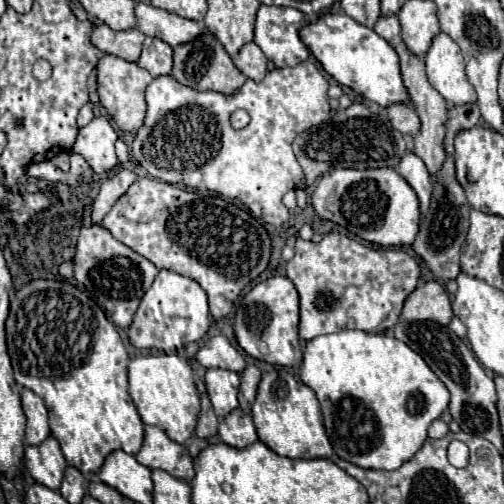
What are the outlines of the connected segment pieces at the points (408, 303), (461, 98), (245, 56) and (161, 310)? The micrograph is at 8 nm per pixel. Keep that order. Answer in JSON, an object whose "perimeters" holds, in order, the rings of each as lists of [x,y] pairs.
{"perimeters":[[[[426,281],[408,295],[402,309],[402,319],[406,321],[436,321],[448,325],[452,319],[452,307],[446,289],[438,281]]],[[[446,33],[436,35],[424,61],[430,85],[448,103],[456,103],[456,107],[460,107],[460,103],[476,103],[476,91],[464,73],[464,57]]],[[[246,43],[234,59],[234,65],[252,81],[262,81],[268,71],[268,59],[264,57],[262,49],[256,43]]],[[[162,269],[140,301],[140,307],[128,329],[128,339],[136,349],[158,349],[164,353],[176,353],[188,343],[202,339],[208,327],[210,313],[204,289],[194,279]]]]}

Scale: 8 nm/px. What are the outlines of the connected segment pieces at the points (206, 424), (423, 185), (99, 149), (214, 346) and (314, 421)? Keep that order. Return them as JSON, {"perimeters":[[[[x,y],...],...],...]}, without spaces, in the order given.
{"perimeters":[[[[198,379],[198,389],[200,389],[200,399],[202,399],[202,413],[198,417],[198,425],[196,425],[196,435],[200,439],[208,439],[208,437],[214,437],[218,433],[218,419],[214,415],[214,409],[210,405],[210,399],[206,395],[206,387],[204,387],[204,381]]],[[[406,151],[406,155],[402,157],[402,161],[398,165],[398,173],[404,175],[408,185],[416,191],[418,201],[420,201],[422,221],[424,221],[424,215],[426,215],[428,203],[430,203],[430,195],[432,195],[432,177],[430,177],[424,161],[420,157],[416,157],[412,151]]],[[[100,115],[100,117],[94,117],[84,129],[78,131],[76,143],[72,145],[70,153],[82,155],[94,173],[106,175],[118,165],[118,159],[114,153],[116,139],[118,135],[110,125],[110,121]]],[[[224,335],[210,337],[204,347],[196,353],[196,359],[206,367],[220,367],[220,369],[230,369],[236,373],[242,373],[244,367],[248,365],[244,357],[236,351],[236,347],[230,345],[230,341]]],[[[272,369],[264,373],[258,385],[256,401],[252,405],[252,419],[260,441],[282,457],[316,459],[316,457],[332,455],[332,445],[328,441],[324,423],[322,423],[320,403],[314,391],[286,371]]]]}

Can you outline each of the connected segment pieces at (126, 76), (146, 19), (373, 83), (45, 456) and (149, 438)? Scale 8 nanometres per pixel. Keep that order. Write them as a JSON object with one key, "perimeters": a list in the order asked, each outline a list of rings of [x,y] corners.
{"perimeters":[[[[104,55],[96,65],[96,81],[98,81],[100,103],[114,119],[118,129],[124,133],[136,133],[144,123],[144,115],[146,115],[144,89],[152,81],[152,75],[148,75],[148,71],[138,67],[138,63],[130,63],[114,55]]],[[[138,3],[136,5],[138,29],[148,37],[158,37],[166,41],[170,47],[180,43],[190,43],[196,35],[204,35],[204,27],[192,19],[184,19],[180,15],[168,13],[164,9],[156,9],[152,5]]],[[[322,13],[316,21],[310,21],[308,27],[300,29],[300,37],[308,51],[318,59],[328,75],[332,75],[340,85],[354,89],[366,99],[388,107],[398,101],[408,101],[406,87],[400,77],[398,55],[374,29],[368,29],[356,23],[344,13]]],[[[48,437],[38,447],[26,447],[24,467],[34,477],[36,483],[46,485],[52,491],[56,491],[60,487],[66,465],[68,463],[54,437]]],[[[146,427],[144,445],[136,455],[136,461],[152,471],[162,469],[182,481],[194,479],[194,463],[188,449],[168,439],[168,435],[158,427]]]]}

